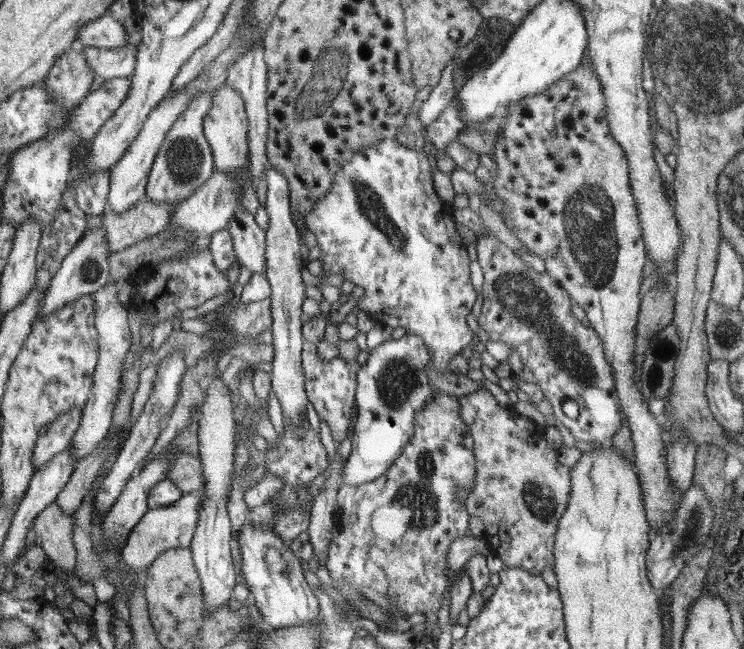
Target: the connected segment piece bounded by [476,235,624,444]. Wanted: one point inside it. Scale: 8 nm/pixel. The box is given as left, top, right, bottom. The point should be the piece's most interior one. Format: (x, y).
(530, 310)

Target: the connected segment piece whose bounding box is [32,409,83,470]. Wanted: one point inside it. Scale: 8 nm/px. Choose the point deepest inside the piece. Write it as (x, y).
(58, 437)

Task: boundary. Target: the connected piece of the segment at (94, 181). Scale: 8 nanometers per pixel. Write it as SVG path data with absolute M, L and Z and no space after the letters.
M96 173L76 183L74 196L79 207L90 216L103 214L108 208L110 176Z

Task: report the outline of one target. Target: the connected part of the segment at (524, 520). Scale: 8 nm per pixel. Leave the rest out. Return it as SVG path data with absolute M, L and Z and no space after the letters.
M480 389L464 398L461 402L461 416L467 422L469 432L474 441L476 464L476 479L474 489L469 494L465 504L467 512L478 516L484 523L484 541L490 549L501 558L506 567L518 567L536 575L542 574L546 568L554 570L555 542L559 530L559 521L567 511L571 495L570 474L568 466L562 466L560 474L560 460L556 449L548 444L544 448L544 432L542 426L530 424L512 411L512 407L504 407L500 400L496 400L496 392Z

